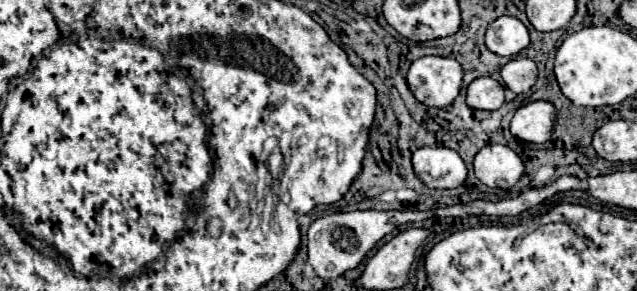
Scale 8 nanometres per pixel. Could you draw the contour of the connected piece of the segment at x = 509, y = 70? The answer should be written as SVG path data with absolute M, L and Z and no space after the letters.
M513 58L501 68L503 82L515 94L527 94L537 82L537 66L531 58Z

